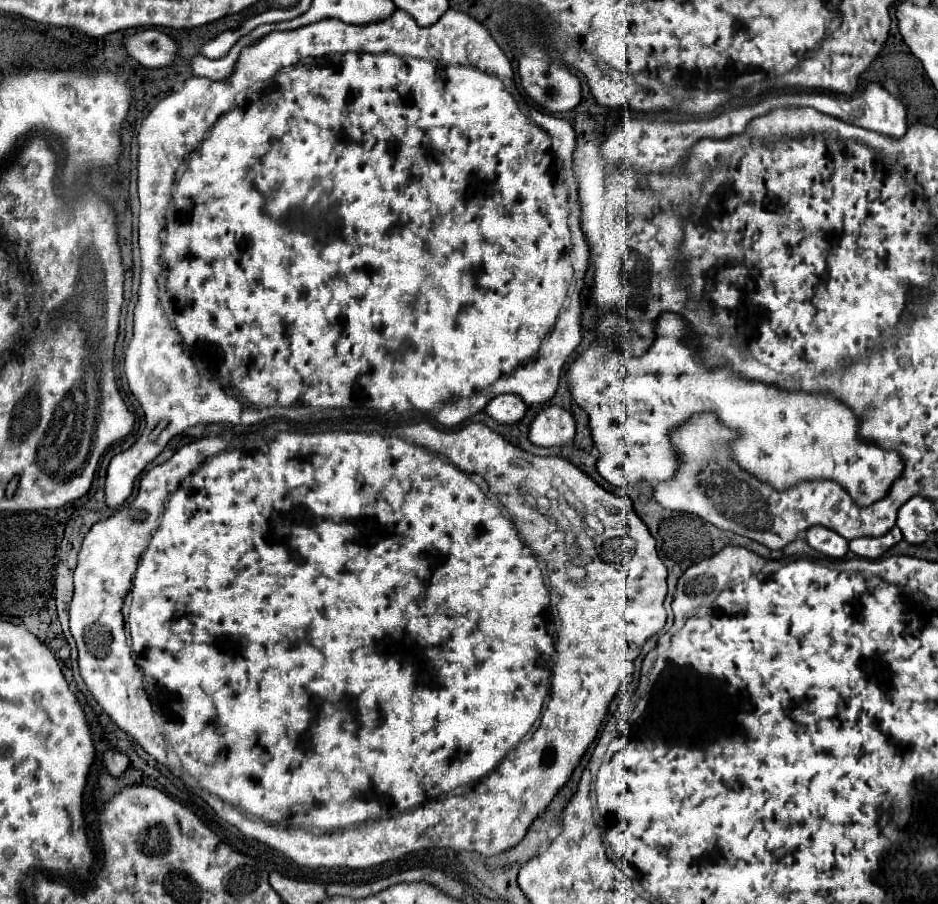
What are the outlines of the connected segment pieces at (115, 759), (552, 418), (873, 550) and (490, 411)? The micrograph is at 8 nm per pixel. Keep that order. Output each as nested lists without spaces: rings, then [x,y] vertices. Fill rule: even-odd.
[[[107,751],[103,755],[103,763],[107,767],[107,771],[113,775],[113,777],[121,777],[129,765],[129,759],[127,755],[119,753],[119,751]]]
[[[557,405],[543,409],[529,427],[529,441],[539,447],[553,447],[571,441],[575,435],[573,415]]]
[[[893,527],[889,533],[885,533],[883,537],[863,537],[863,539],[853,539],[849,541],[849,549],[865,559],[879,559],[881,555],[885,555],[893,545],[897,545],[903,539],[903,533]]]
[[[519,395],[493,397],[485,407],[485,413],[499,423],[517,423],[523,419],[525,411],[527,411],[527,405]]]

